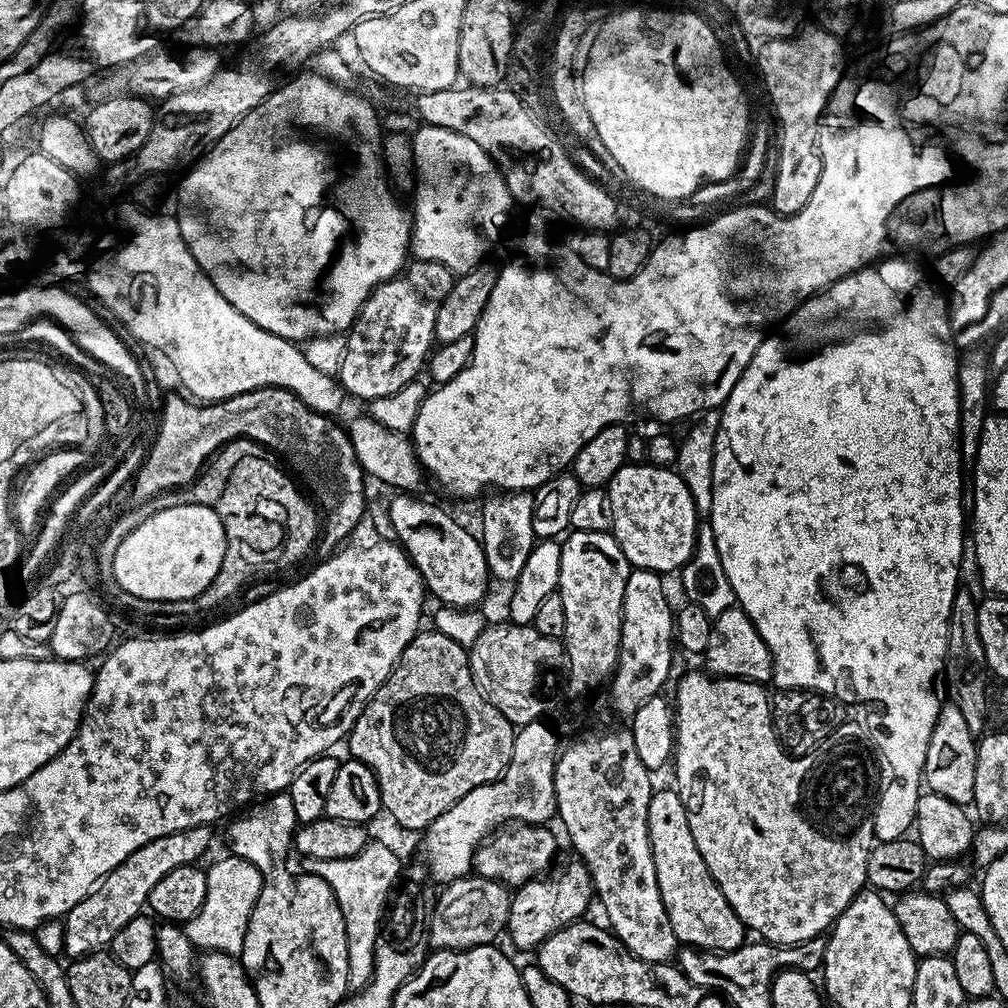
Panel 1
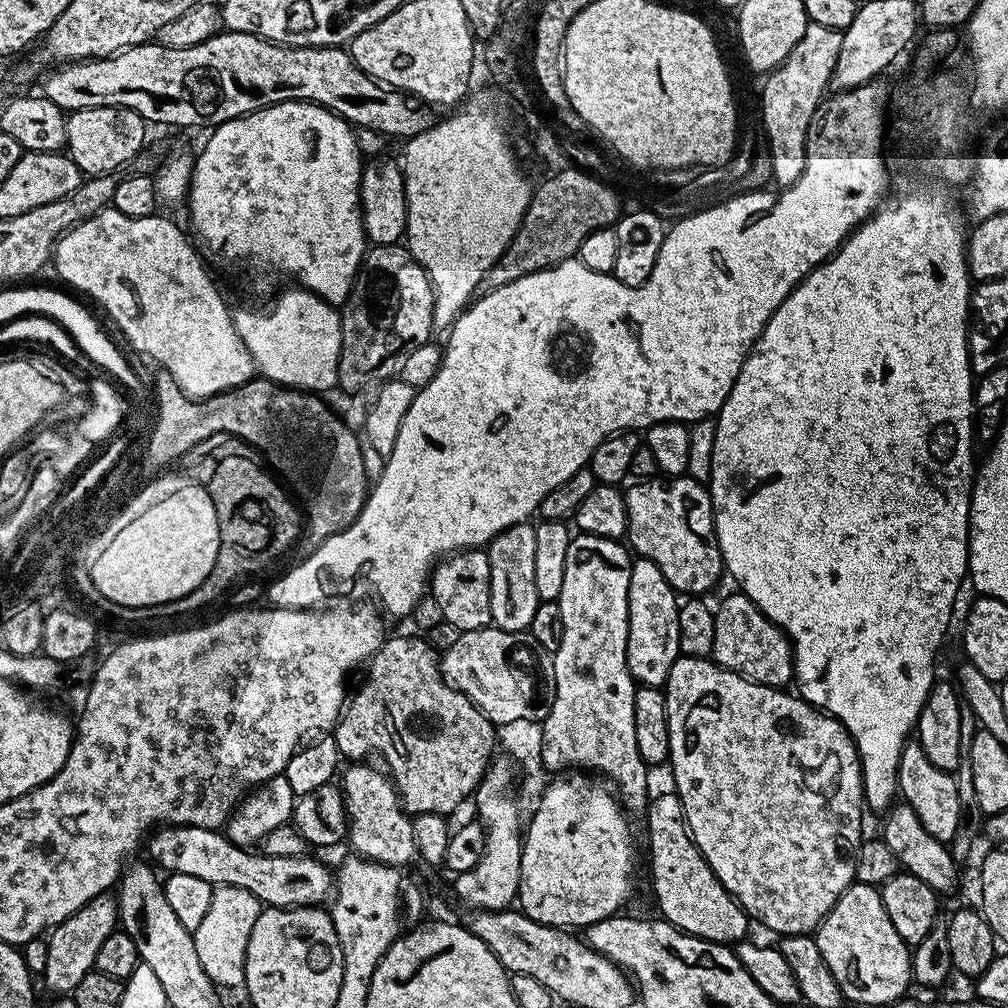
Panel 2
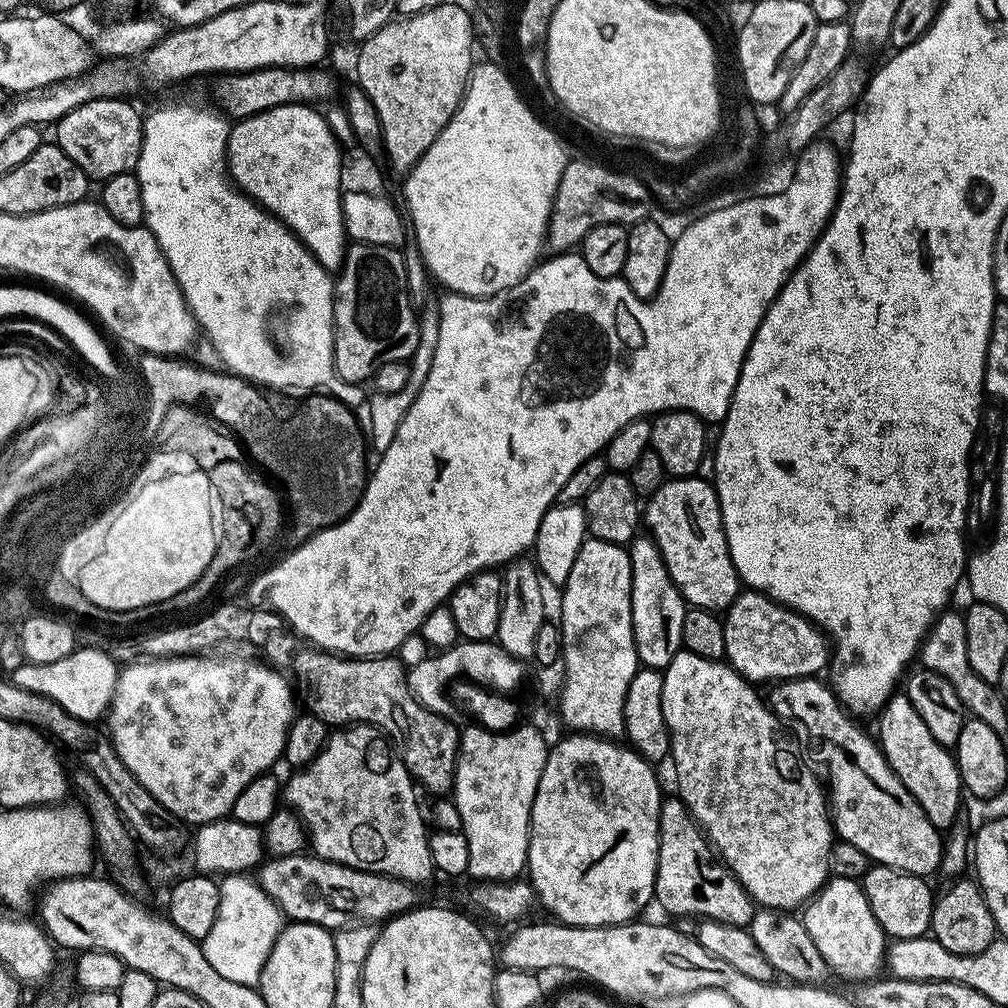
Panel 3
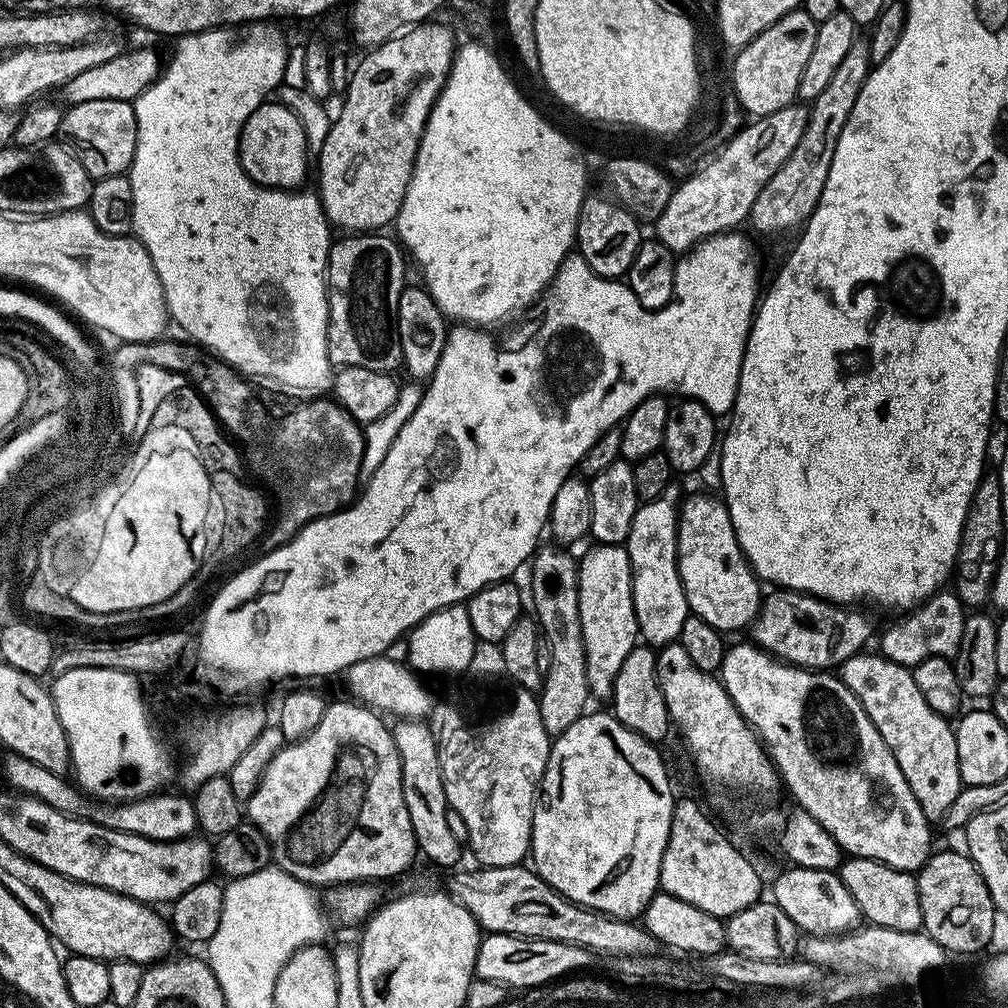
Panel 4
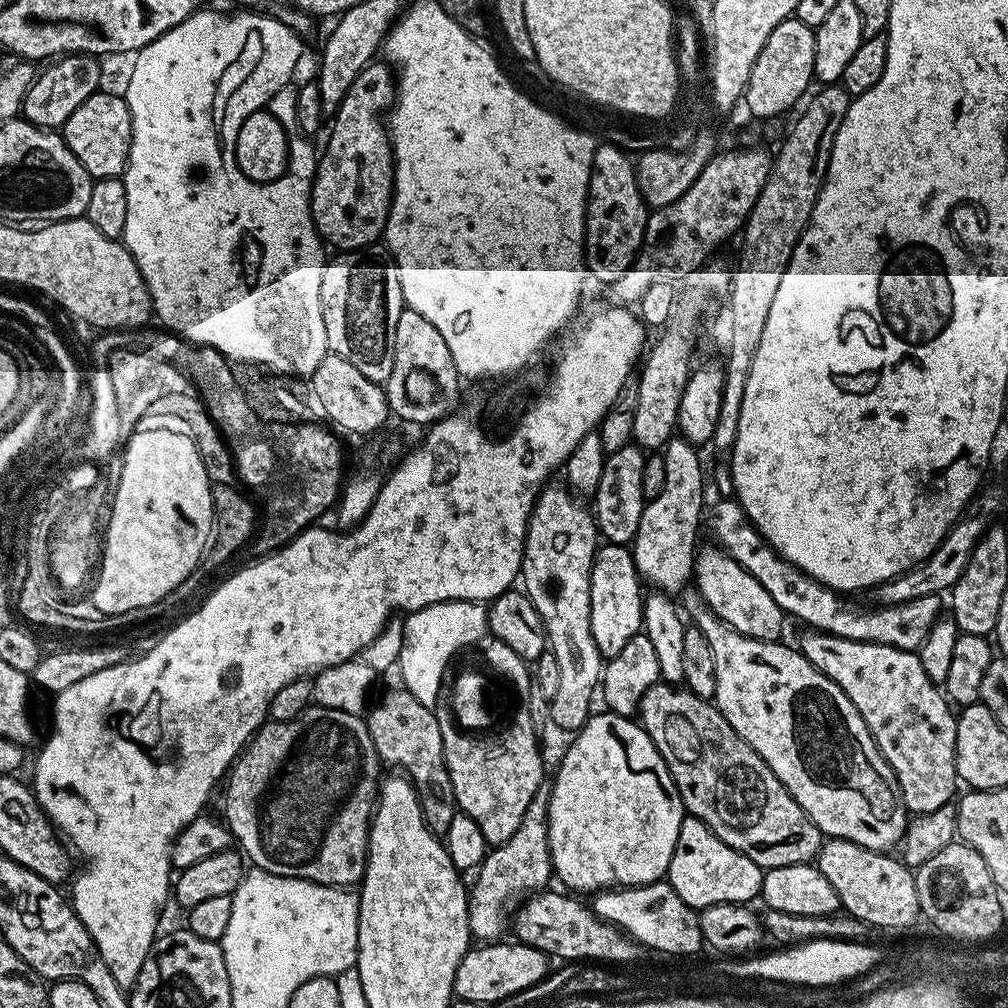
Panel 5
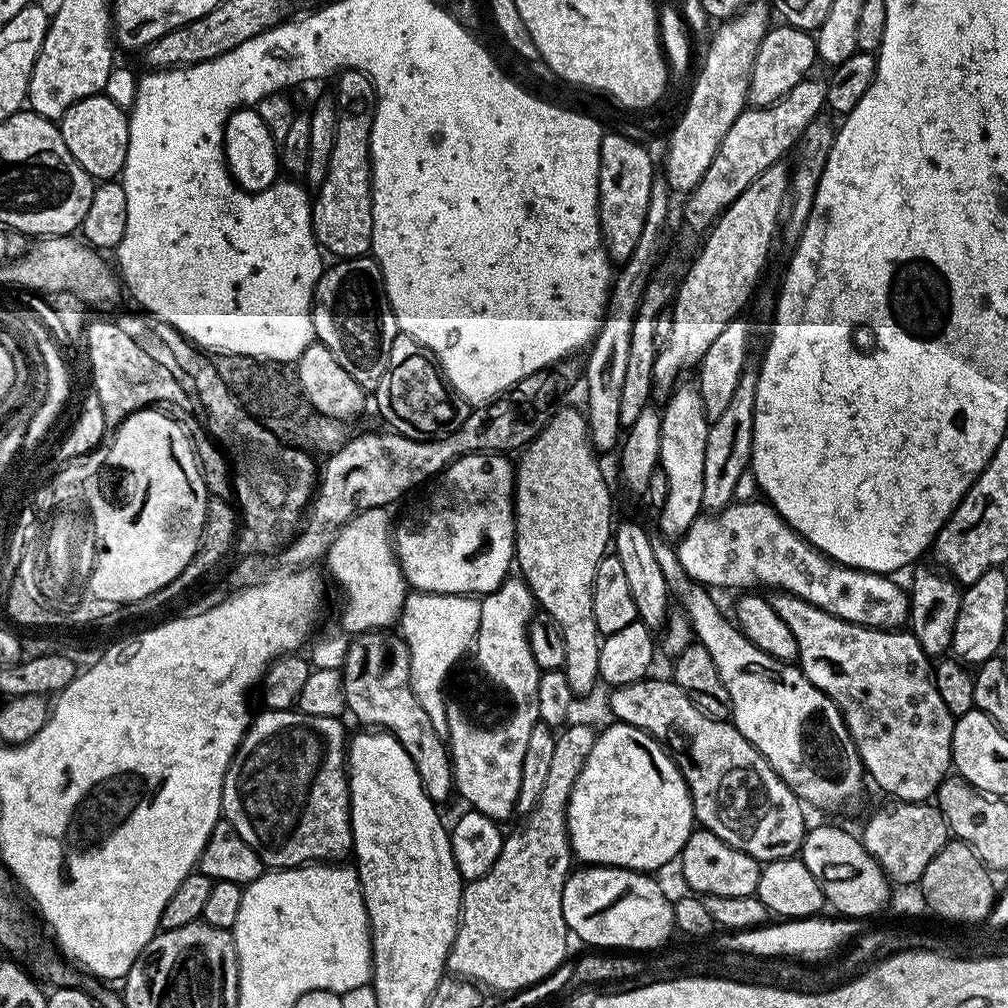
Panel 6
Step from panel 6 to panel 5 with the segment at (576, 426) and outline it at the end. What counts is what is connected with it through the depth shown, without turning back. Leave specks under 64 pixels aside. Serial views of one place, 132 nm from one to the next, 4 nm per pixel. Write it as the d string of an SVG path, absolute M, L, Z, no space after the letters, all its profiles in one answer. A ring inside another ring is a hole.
M553 486L545 487L544 491L540 493L540 497L537 498L536 504L532 508L532 516L528 520L528 532L524 535L524 559L522 561L522 585L523 591L530 598L530 602L538 610L538 614L542 618L544 623L544 629L548 635L548 648L552 649L554 656L558 660L559 677L561 682L558 685L557 692L551 698L548 706L548 719L551 727L561 728L562 731L568 732L567 734L575 734L580 731L580 728L588 721L592 708L592 695L597 695L598 689L602 684L602 657L598 646L594 646L594 634L590 634L590 574L592 573L592 560L596 556L596 550L598 547L598 532L594 527L594 516L587 507L584 508L577 500L577 497L573 495L567 487L561 486L561 488L552 488Z

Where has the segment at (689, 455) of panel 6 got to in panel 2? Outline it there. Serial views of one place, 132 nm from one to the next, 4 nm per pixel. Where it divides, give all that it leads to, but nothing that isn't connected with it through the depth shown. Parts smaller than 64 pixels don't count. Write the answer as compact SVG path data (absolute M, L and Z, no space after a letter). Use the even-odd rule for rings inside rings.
M643 558L632 561L628 587L628 641L626 662L633 680L645 688L667 684L674 662L680 659L678 646L678 593L671 588L658 566Z

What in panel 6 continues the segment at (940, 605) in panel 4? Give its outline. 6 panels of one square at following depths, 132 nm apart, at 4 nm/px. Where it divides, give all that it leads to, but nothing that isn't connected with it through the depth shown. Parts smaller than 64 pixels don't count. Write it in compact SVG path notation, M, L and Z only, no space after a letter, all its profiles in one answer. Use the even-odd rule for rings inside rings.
M744 498L712 515L702 514L674 547L688 579L712 590L740 588L743 584L752 590L755 584L766 584L770 590L794 594L802 602L858 626L900 630L909 623L909 593L903 592L891 575L833 564L760 498Z

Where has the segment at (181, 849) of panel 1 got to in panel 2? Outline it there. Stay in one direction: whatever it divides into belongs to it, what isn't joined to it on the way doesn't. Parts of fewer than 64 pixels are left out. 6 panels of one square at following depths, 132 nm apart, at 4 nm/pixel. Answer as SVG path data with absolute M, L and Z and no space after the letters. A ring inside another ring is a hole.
M111 895L95 896L86 906L82 906L70 918L56 925L47 933L46 966L42 973L44 984L52 994L75 993L78 982L86 978L88 972L96 967L98 949L111 932L117 931L118 913L116 901Z

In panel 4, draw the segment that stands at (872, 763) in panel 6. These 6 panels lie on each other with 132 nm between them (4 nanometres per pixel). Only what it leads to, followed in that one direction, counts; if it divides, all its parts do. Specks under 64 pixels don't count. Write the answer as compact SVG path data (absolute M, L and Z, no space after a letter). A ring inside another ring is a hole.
M865 650L840 665L840 681L858 698L862 710L866 710L878 734L882 734L882 742L894 754L894 762L898 762L898 770L902 770L902 778L906 778L914 798L918 798L922 814L929 822L943 821L950 802L958 798L962 787L953 725L928 705L922 690L918 690L918 682L914 682L912 669L870 653Z

